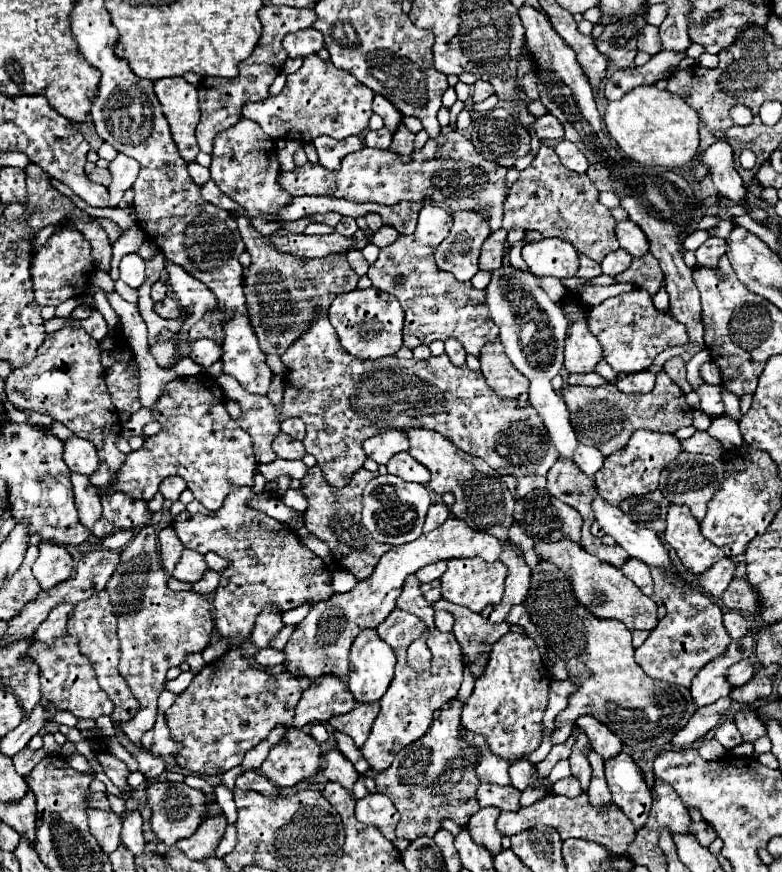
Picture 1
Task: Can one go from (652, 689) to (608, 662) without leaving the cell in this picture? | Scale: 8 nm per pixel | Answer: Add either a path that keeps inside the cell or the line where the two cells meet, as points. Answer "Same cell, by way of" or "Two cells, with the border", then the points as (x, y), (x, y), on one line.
Same cell, by way of (645, 692)

